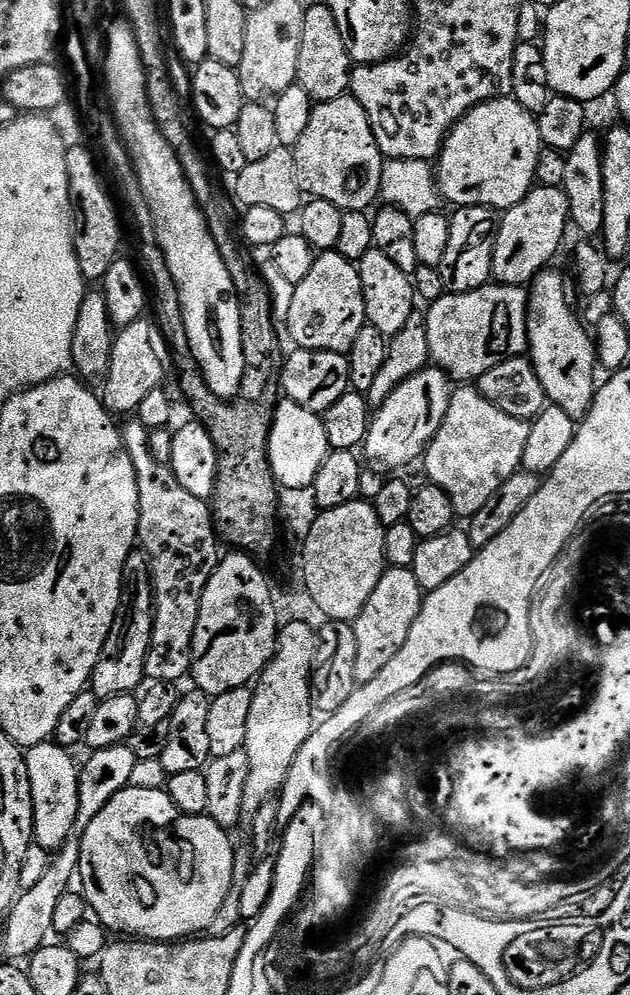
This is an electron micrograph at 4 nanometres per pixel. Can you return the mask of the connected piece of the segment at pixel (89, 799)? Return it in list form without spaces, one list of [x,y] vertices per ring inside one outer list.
[[[127,743],[115,744],[109,748],[98,748],[91,753],[88,761],[79,765],[80,777],[78,778],[78,814],[74,818],[72,833],[64,841],[63,846],[51,857],[49,868],[42,871],[39,882],[31,881],[30,888],[25,887],[19,893],[18,899],[7,913],[8,926],[4,930],[4,948],[8,951],[7,959],[20,962],[20,959],[29,958],[53,935],[52,923],[54,922],[54,906],[58,906],[58,898],[69,891],[71,882],[77,875],[80,867],[80,840],[84,836],[86,826],[94,820],[95,815],[102,811],[102,806],[114,798],[123,788],[133,783],[132,775],[137,760],[128,748]]]

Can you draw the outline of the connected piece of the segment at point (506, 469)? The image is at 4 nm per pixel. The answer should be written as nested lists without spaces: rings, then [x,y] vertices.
[[[460,386],[453,391],[450,410],[424,453],[422,465],[428,471],[427,479],[446,490],[457,517],[475,516],[513,474],[521,471],[529,429],[525,421],[498,410],[475,387]]]

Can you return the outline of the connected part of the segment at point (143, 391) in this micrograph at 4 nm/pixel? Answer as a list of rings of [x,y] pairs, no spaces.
[[[141,318],[130,326],[119,329],[112,341],[112,354],[107,376],[103,377],[104,407],[113,414],[119,412],[135,413],[150,392],[164,384],[164,363],[170,360],[168,344],[160,332],[155,319]]]

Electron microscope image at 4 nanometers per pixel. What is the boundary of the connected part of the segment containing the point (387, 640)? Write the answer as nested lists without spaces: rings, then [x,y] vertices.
[[[385,567],[378,586],[374,586],[374,594],[366,602],[359,616],[354,621],[358,638],[358,666],[356,667],[357,685],[370,682],[382,674],[382,669],[390,663],[390,658],[402,650],[410,630],[424,605],[425,591],[411,567]]]

